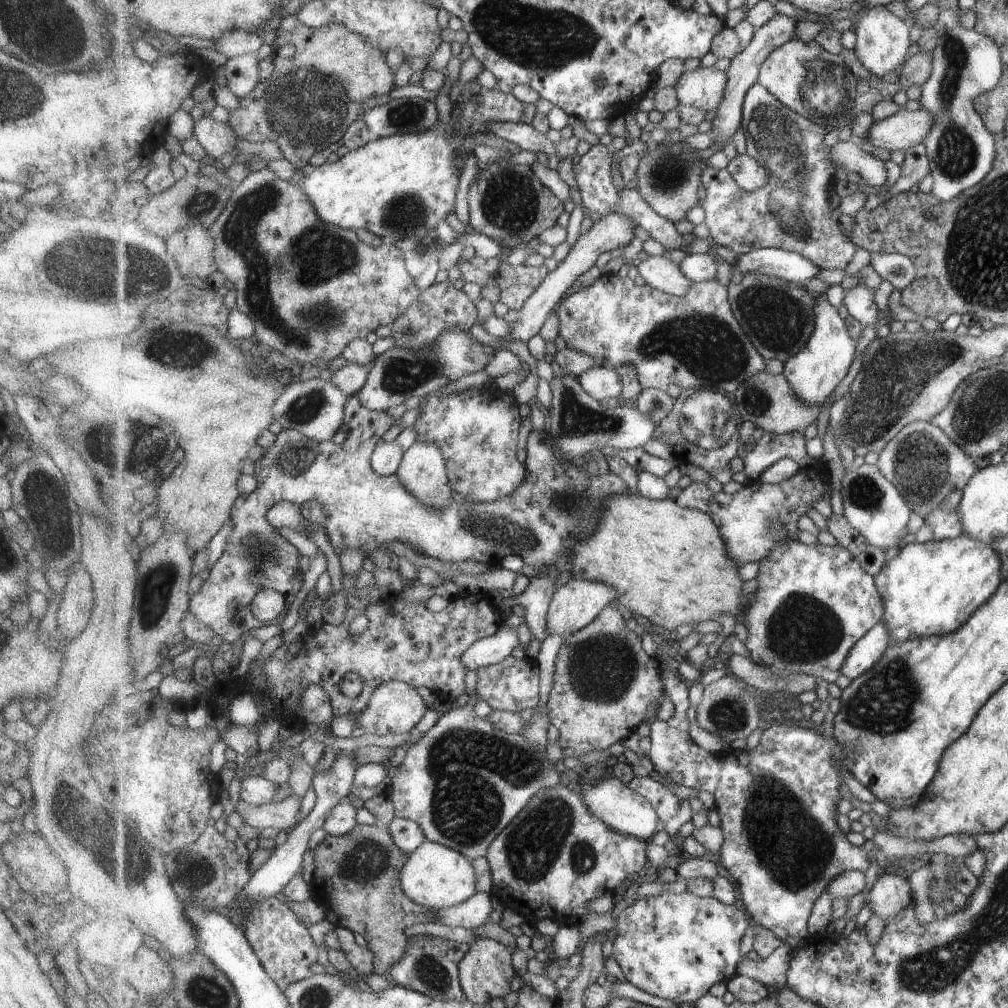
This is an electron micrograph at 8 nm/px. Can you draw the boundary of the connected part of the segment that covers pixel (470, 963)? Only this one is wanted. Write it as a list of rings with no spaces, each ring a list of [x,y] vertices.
[[[479,938],[471,944],[470,952],[461,962],[461,983],[465,988],[468,1000],[479,1005],[486,1005],[494,998],[504,998],[512,992],[512,980],[518,972],[514,968],[512,952],[493,939]]]

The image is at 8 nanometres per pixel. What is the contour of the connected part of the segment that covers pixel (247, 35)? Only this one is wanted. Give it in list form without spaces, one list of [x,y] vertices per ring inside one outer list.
[[[234,28],[232,32],[226,32],[224,36],[213,40],[215,49],[224,54],[228,59],[237,55],[257,52],[263,40],[256,32],[250,32],[241,28]]]

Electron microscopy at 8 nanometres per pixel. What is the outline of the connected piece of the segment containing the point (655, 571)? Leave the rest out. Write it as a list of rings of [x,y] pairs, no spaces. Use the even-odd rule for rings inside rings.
[[[632,489],[625,492],[625,494],[610,495],[605,500],[603,510],[601,523],[598,525],[597,531],[593,535],[578,541],[575,544],[576,547],[573,548],[573,557],[571,562],[568,562],[569,566],[567,567],[571,575],[570,578],[600,581],[614,587],[619,594],[621,608],[627,613],[633,614],[636,618],[646,618],[653,624],[655,629],[664,626],[664,628],[674,632],[682,624],[692,625],[694,622],[702,622],[703,620],[717,620],[722,614],[730,614],[736,620],[743,621],[743,617],[747,614],[748,600],[751,596],[744,595],[745,582],[738,574],[740,567],[730,556],[721,528],[717,525],[717,521],[713,519],[713,516],[698,509],[683,507],[678,504],[677,500],[672,500],[669,497],[667,499],[653,499],[644,496],[642,493],[634,492]]]

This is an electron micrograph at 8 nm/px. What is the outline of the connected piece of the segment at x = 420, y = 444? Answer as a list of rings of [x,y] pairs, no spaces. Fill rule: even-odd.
[[[417,441],[405,454],[398,476],[414,496],[417,496],[425,505],[446,509],[454,502],[454,489],[447,467],[447,460],[439,445],[430,441]]]

